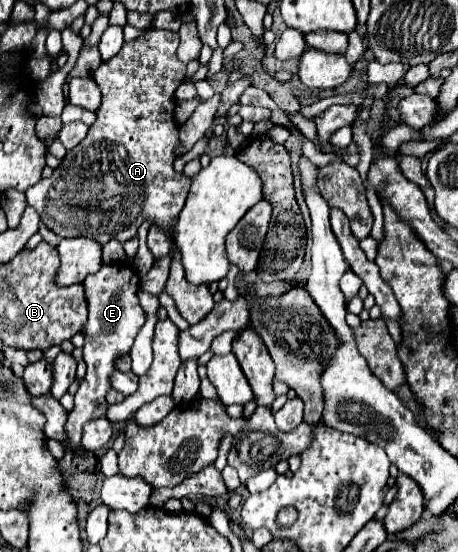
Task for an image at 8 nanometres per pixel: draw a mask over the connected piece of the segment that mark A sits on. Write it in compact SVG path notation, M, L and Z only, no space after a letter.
M151 28L137 40L125 42L113 60L95 70L93 78L103 94L103 104L97 110L97 122L89 128L85 140L67 152L61 164L53 170L51 178L41 178L25 192L27 204L37 210L41 222L57 236L85 236L99 244L113 238L125 242L137 234L143 220L159 224L171 236L173 220L177 220L177 212L181 212L191 186L191 178L173 170L175 148L179 146L179 128L173 120L175 90L185 78L185 64L175 56L177 46L177 32Z

